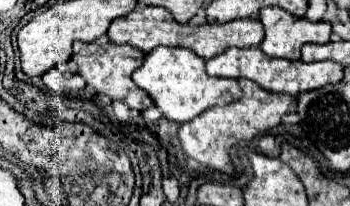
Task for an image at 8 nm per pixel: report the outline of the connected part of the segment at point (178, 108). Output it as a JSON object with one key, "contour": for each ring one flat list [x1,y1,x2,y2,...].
{"contour":[[157,48,145,56,141,68,133,72,133,82,145,90,167,120,189,122,211,106,225,106,241,96,237,80,211,78,205,72,203,58,189,48]]}

